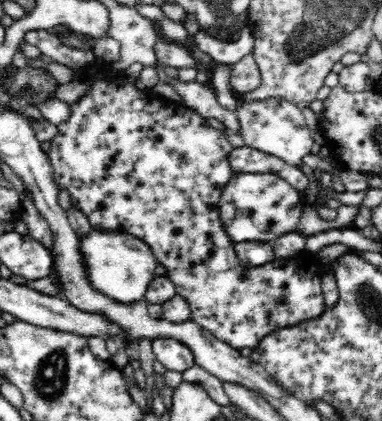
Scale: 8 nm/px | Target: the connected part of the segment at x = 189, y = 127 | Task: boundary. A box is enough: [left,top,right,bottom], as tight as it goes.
[47,74,327,350]

